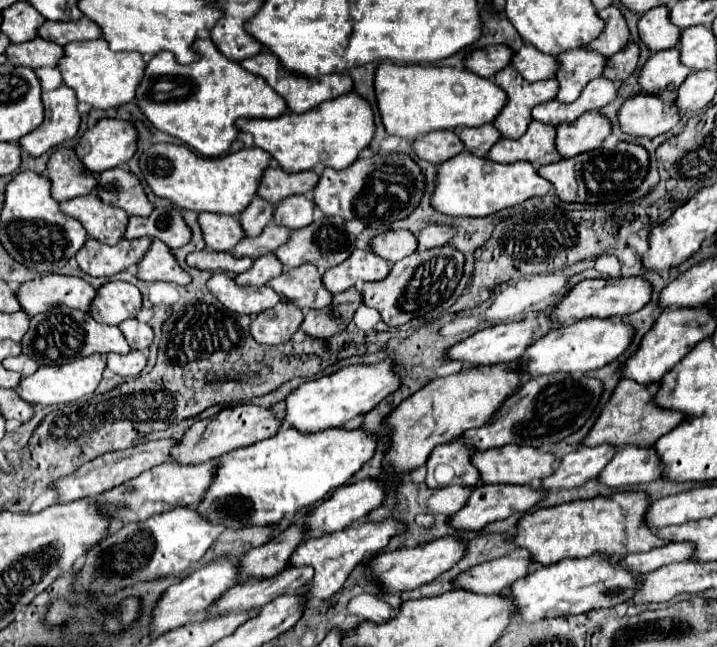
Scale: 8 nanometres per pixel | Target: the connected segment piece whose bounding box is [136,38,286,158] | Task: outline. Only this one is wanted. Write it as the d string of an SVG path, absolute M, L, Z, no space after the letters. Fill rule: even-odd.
M198 38L192 44L200 60L192 64L178 64L174 54L160 52L144 68L144 78L136 88L136 104L148 122L196 150L198 154L212 158L228 152L236 140L236 118L276 118L286 112L284 98L258 76L248 74L236 62L224 58L210 38Z

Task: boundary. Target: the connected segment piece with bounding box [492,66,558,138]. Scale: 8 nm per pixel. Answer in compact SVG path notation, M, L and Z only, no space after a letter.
M512 66L496 72L494 82L506 92L504 110L500 110L492 122L502 138L520 138L532 122L530 110L536 104L554 98L558 92L558 82L554 78L542 82L526 82Z

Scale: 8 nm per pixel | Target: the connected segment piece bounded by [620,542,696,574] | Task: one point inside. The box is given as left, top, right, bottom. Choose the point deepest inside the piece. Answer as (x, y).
(677, 551)

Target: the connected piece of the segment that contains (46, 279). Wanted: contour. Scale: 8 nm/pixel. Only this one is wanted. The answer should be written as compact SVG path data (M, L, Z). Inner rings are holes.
M46 274L24 282L14 294L20 302L20 308L28 312L28 316L36 316L60 304L86 312L96 290L76 276Z

